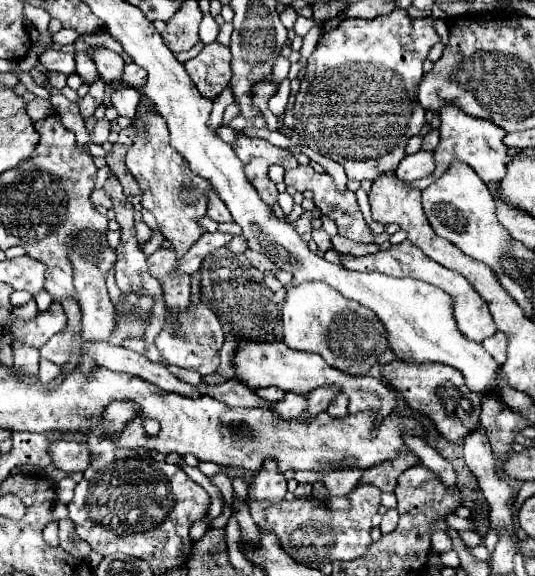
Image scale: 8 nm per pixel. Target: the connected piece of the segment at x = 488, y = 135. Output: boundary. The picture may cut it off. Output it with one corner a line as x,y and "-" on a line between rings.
446,105
440,111
440,143
434,151
436,157
436,171
434,171
434,179
438,179
450,163
454,161
462,161
468,163
482,181
490,183
490,181
502,181
506,175
506,155
508,155
508,147
502,143
506,131
500,129
494,123
488,123
484,119
476,119
466,115
464,111
456,109
454,105

